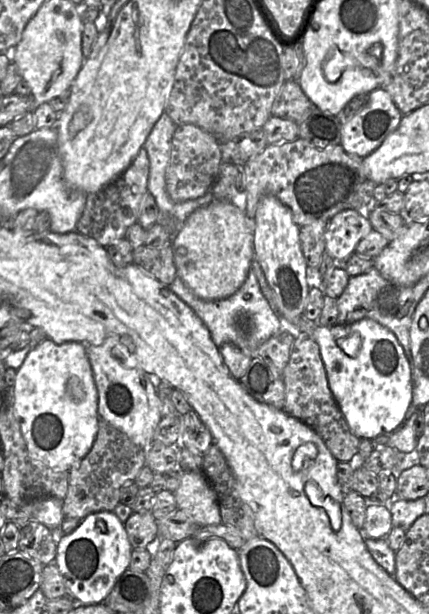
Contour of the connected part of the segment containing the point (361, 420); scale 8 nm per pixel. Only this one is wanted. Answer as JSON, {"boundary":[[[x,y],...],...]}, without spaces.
{"boundary":[[[305,317],[285,321],[284,329],[308,333],[319,345],[329,388],[350,428],[358,438],[392,435],[406,420],[412,404],[413,369],[404,349],[388,328],[363,318],[349,324],[320,326]]]}

